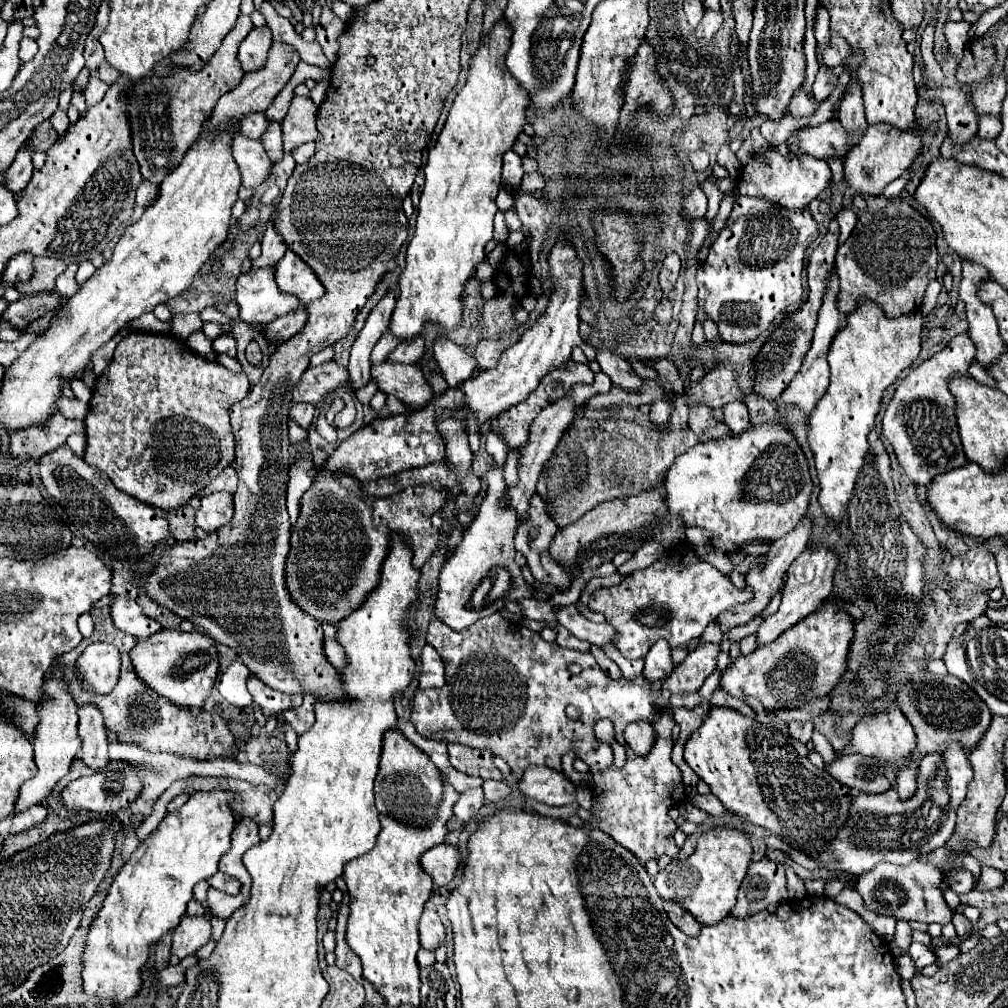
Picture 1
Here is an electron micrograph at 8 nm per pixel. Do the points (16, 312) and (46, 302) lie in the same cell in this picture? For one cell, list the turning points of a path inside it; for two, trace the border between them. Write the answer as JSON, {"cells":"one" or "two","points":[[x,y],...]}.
{"cells":"one","points":[[31,309]]}

